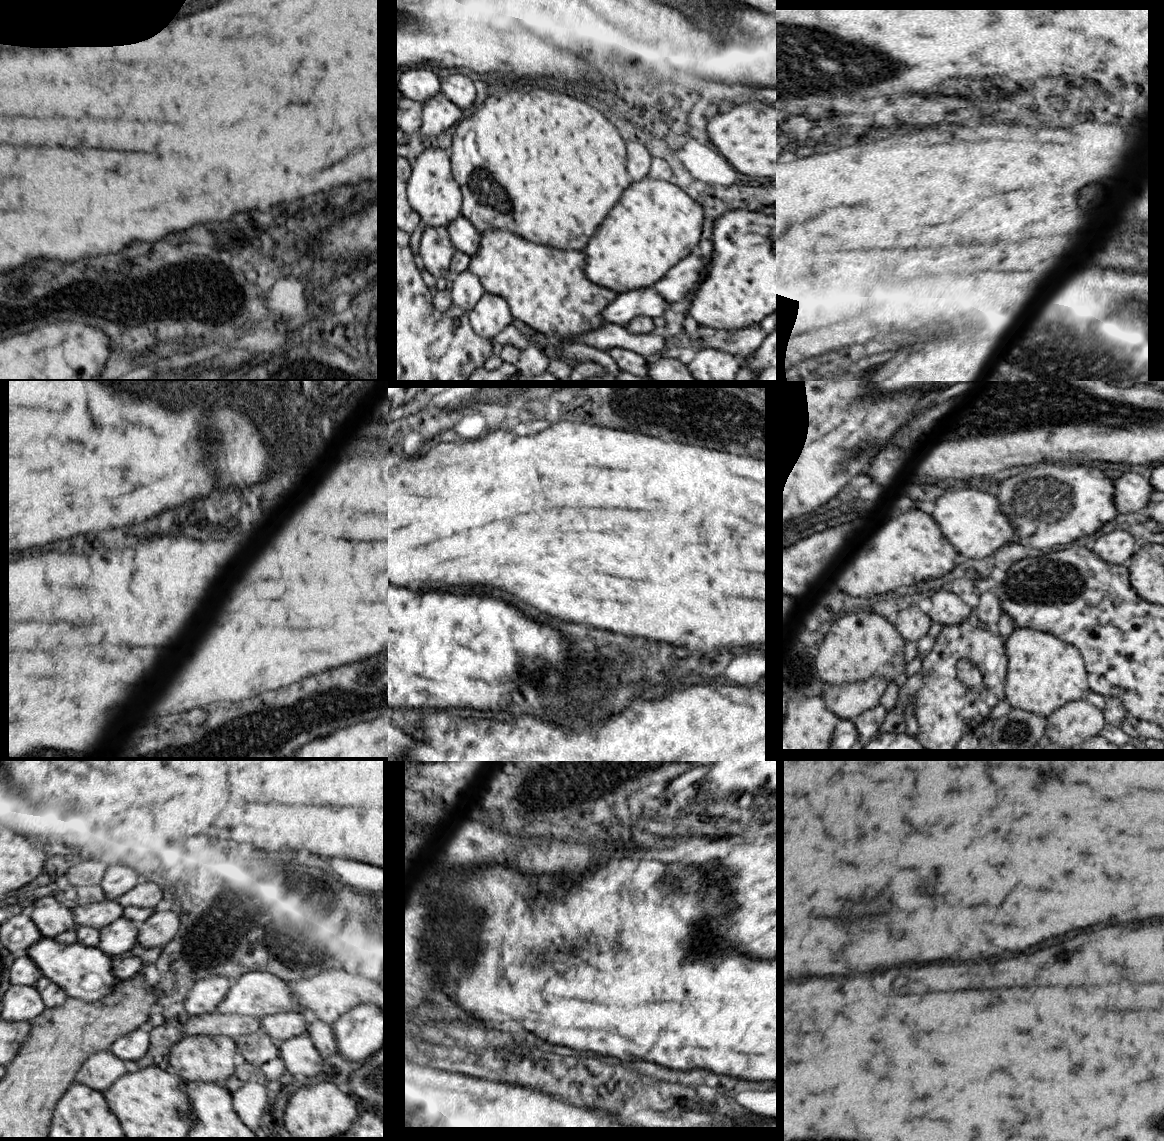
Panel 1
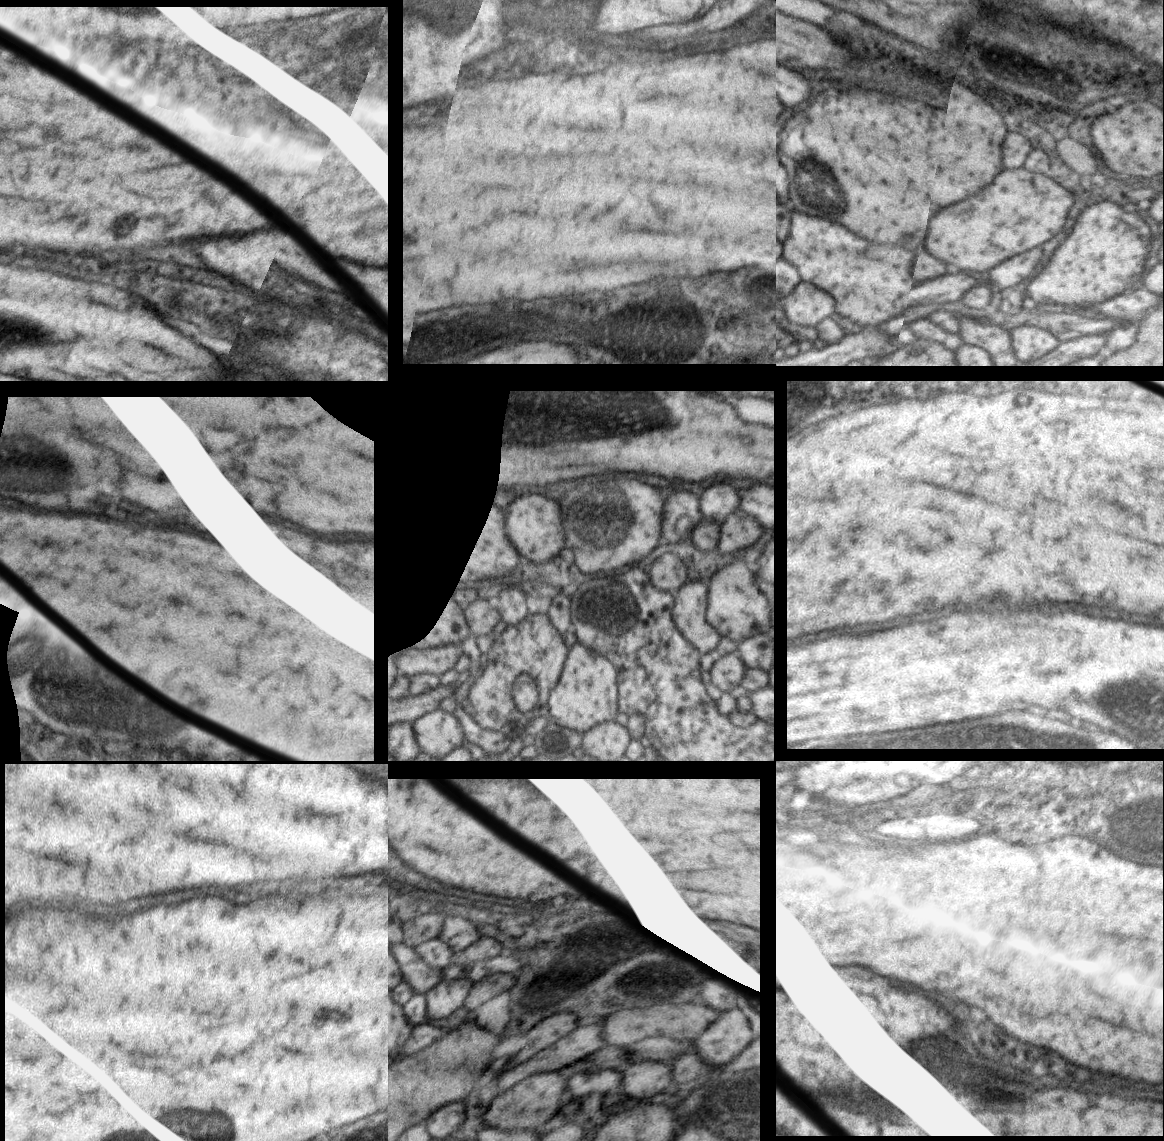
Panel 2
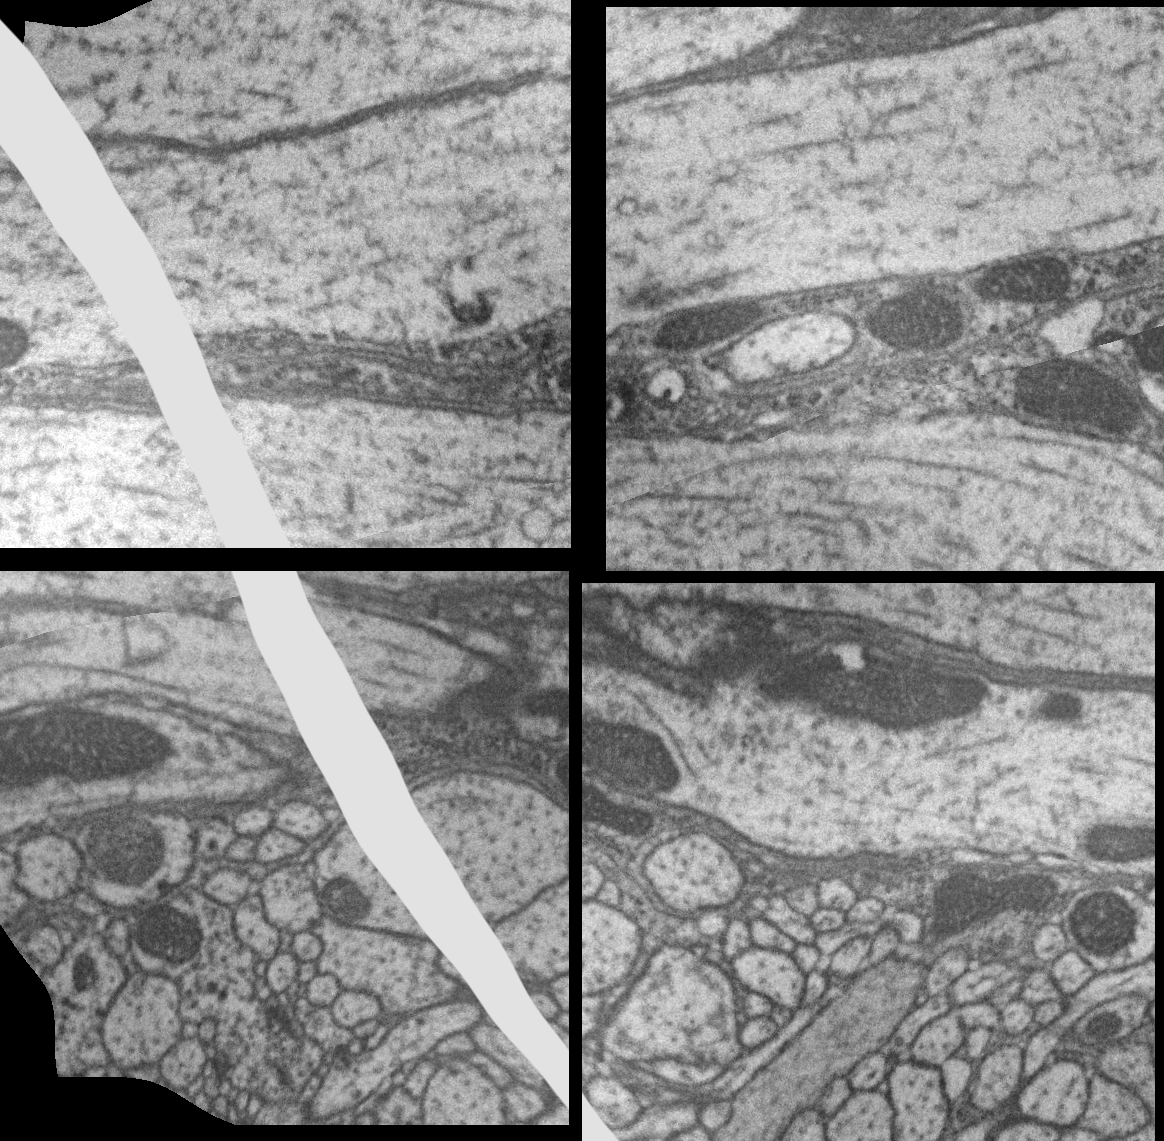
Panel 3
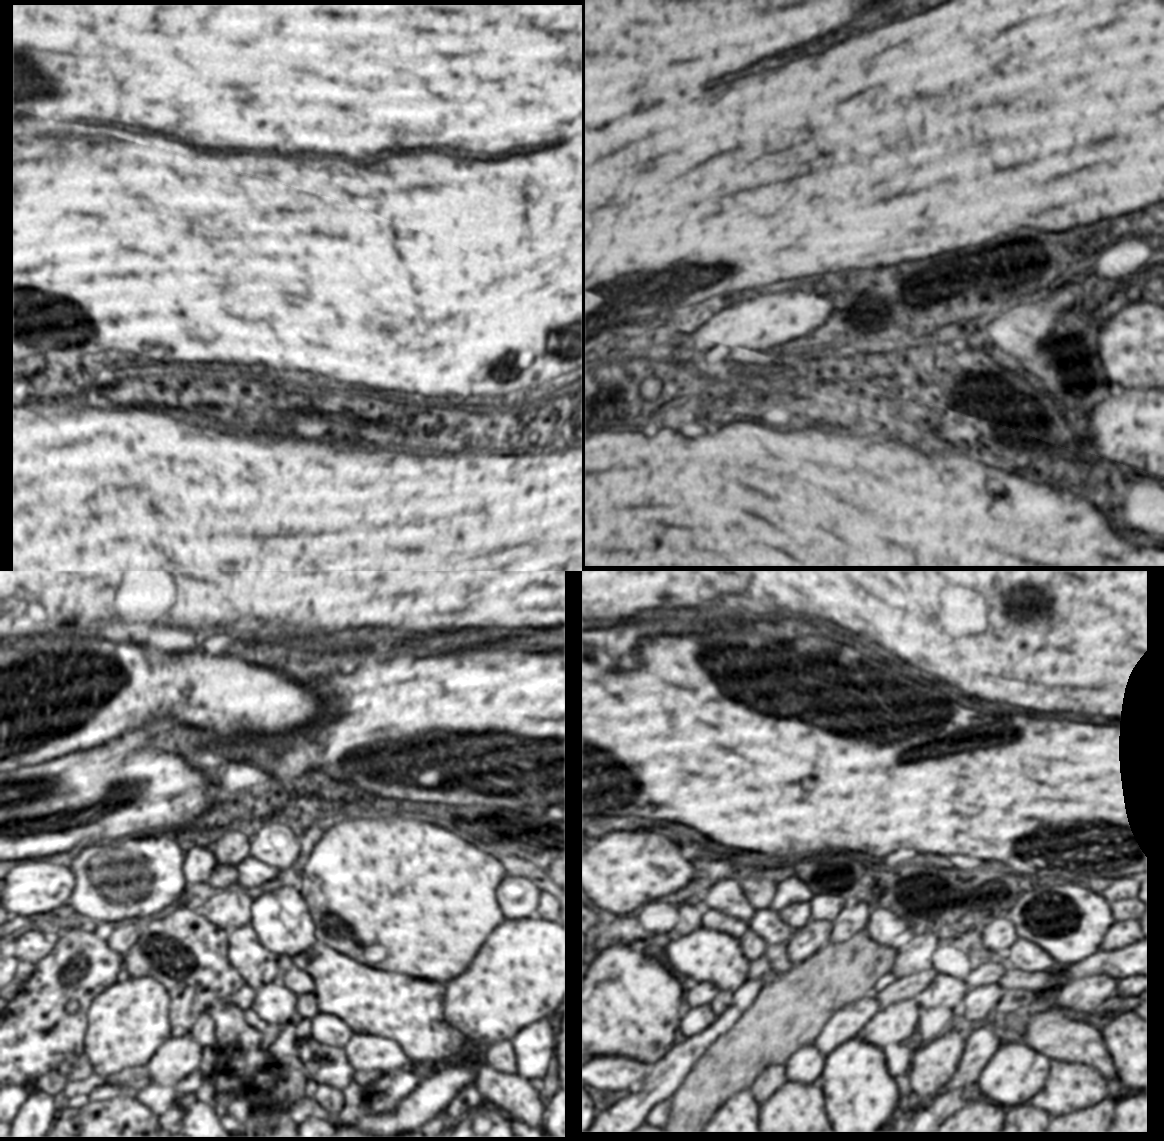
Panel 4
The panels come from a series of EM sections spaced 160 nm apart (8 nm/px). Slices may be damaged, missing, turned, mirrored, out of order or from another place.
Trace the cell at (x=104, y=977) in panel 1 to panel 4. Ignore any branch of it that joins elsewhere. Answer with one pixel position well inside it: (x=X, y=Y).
(x=714, y=958)

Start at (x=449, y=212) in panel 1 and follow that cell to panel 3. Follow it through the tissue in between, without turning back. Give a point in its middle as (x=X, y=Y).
(x=288, y=899)

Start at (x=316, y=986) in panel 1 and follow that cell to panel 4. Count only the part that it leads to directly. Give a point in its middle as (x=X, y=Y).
(x=908, y=988)

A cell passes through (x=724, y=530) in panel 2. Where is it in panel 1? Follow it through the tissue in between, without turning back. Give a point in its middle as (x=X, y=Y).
(x=438, y=114)

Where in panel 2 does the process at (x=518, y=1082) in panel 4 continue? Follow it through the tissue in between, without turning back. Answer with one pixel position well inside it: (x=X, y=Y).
(x=978, y=333)

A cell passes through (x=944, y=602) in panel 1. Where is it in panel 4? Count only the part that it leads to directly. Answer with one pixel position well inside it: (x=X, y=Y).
(x=31, y=948)

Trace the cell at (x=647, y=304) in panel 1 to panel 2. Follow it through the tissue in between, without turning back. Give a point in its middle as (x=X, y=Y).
(x=947, y=289)

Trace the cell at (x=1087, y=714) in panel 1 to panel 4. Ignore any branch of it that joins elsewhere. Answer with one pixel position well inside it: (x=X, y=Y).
(x=179, y=1059)

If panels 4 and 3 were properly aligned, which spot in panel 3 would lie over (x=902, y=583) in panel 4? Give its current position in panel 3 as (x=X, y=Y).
(x=958, y=555)

